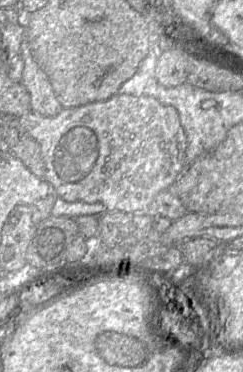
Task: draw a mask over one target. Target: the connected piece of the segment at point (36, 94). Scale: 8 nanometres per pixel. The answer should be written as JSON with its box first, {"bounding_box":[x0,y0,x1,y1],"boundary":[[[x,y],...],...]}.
{"bounding_box":[20,35,63,116],"boundary":[[[24,35],[20,53],[23,60],[23,71],[20,83],[30,95],[32,111],[44,116],[55,116],[59,114],[63,106],[55,97],[48,76],[34,59],[26,40],[26,35]]]}

